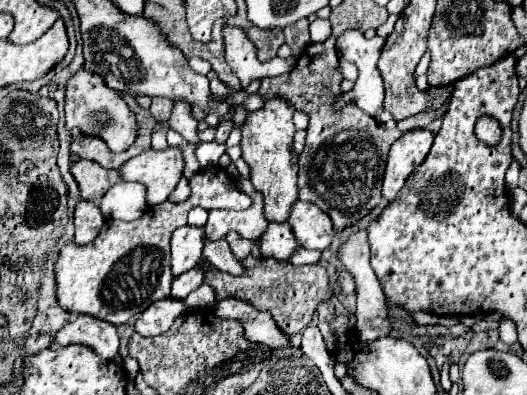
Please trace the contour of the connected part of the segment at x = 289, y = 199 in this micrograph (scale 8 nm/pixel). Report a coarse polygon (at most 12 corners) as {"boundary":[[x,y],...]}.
{"boundary":[[266,100],[242,126],[242,158],[268,222],[298,200],[288,102]]}

